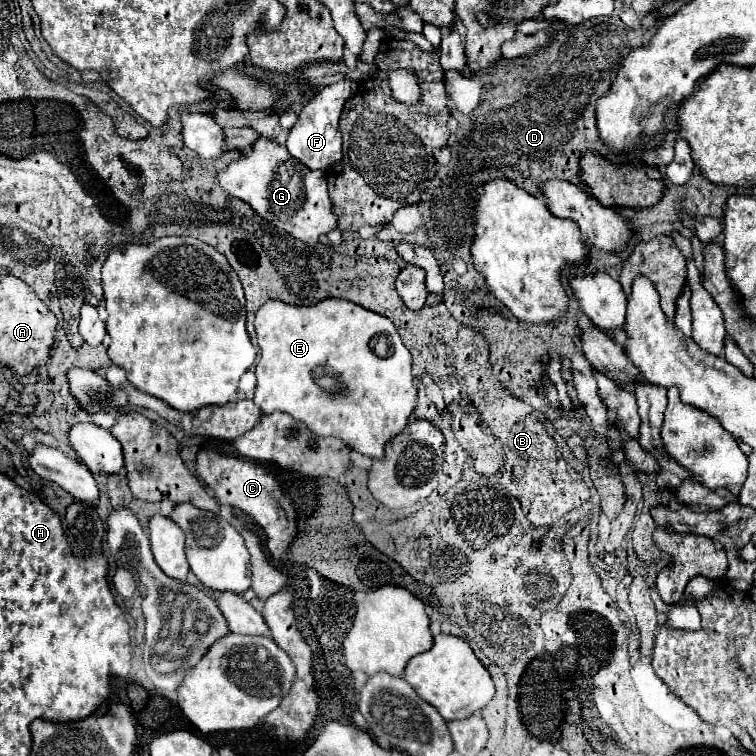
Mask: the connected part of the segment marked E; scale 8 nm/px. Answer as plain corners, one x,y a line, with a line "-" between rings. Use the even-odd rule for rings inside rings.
327,298
313,306
291,306
291,304
279,302
279,300
267,300
267,304
263,304
255,316
255,332
257,332
257,342
261,348
261,358
255,366
257,390
255,390
253,402
261,408
261,412
265,412
265,414
271,414
275,410
287,412
293,418
301,420
309,430
313,430
319,436
339,436
343,442
347,442
349,448
353,448
365,456
377,458
377,460
381,460
385,456
385,452
383,452
385,444
407,426
407,418
413,412
415,400
417,400
417,388
413,386
413,374
411,374
411,352
401,342
391,320
387,320
385,316
379,316
359,304
341,300
341,298

